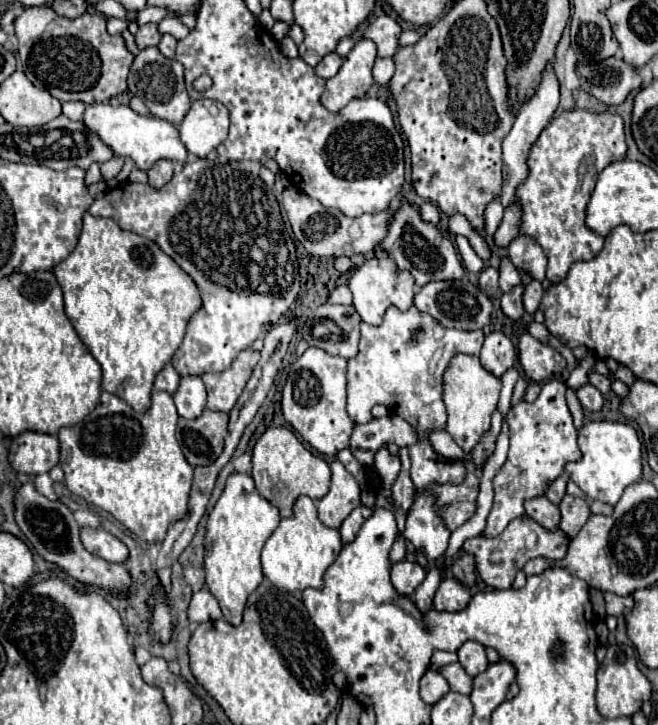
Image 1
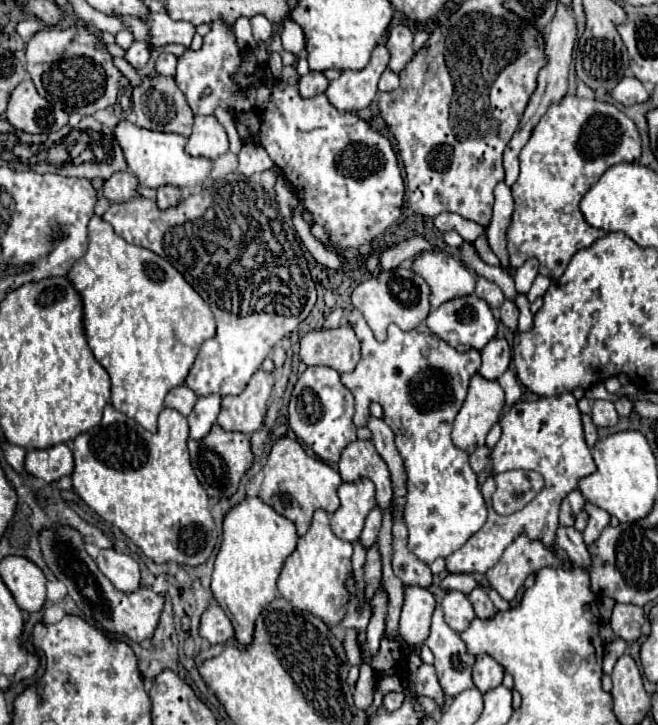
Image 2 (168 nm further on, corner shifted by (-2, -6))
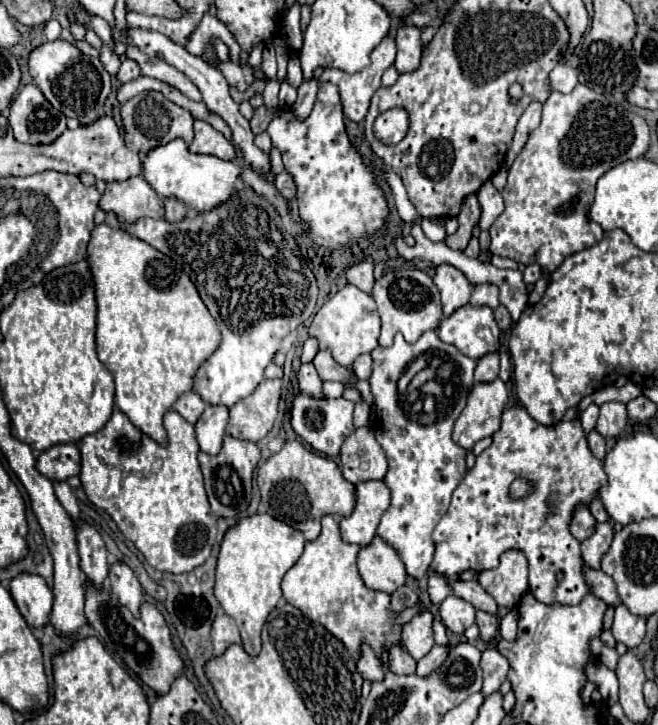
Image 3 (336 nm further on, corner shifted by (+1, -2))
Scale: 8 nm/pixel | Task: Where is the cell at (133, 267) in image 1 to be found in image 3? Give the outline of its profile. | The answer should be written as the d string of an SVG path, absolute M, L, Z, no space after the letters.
M96 224L88 242L86 260L96 288L96 352L100 362L110 370L116 382L114 404L122 410L136 428L154 438L160 444L166 444L166 432L162 426L162 416L170 410L176 398L192 390L192 378L196 368L218 348L220 330L212 314L200 300L194 284L182 272L182 268L148 246L146 242L128 236L120 228L110 228L106 224Z

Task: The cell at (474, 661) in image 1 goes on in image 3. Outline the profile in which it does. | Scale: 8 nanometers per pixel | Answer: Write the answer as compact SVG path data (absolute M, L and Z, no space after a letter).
M488 646L482 652L480 666L482 666L482 674L484 674L482 694L488 696L488 694L496 692L500 688L500 684L506 680L506 674L508 674L510 666L508 666L508 660L494 646Z

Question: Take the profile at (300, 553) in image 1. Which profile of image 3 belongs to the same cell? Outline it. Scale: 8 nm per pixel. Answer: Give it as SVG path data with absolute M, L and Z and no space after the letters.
M324 516L320 536L312 542L306 542L306 548L298 562L282 578L282 594L310 620L324 624L324 628L340 638L350 652L360 654L360 644L362 640L366 640L366 644L370 644L380 656L382 644L390 648L392 644L400 642L400 624L408 622L422 608L422 604L404 610L400 616L392 614L388 610L390 596L382 592L372 592L364 586L356 568L358 550L360 548L356 544L342 542L334 516Z

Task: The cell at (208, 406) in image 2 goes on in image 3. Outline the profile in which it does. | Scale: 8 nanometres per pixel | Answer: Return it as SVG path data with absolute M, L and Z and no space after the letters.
M208 404L198 422L194 424L196 428L196 438L200 444L200 450L208 454L216 454L220 450L222 438L224 438L224 424L228 418L228 408L226 406L212 406Z

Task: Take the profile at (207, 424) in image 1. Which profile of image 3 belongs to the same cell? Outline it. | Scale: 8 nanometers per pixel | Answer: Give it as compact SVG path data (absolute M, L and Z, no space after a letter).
M224 436L222 448L216 456L200 452L198 462L204 476L204 488L216 516L232 516L238 518L246 512L250 496L252 496L252 472L260 460L260 450L250 440L238 440L232 436Z

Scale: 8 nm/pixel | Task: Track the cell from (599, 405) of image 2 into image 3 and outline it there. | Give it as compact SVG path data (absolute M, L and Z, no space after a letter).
M604 402L600 406L600 416L596 422L596 430L608 438L618 436L626 426L626 404L622 402Z

